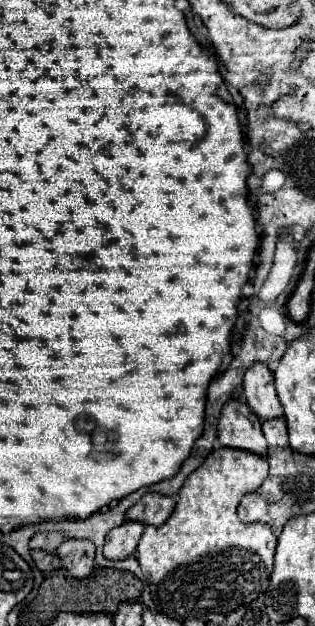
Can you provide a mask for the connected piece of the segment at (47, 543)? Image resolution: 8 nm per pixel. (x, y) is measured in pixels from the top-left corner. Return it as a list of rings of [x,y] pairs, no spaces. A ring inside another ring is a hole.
[[[39,532],[39,534],[35,534],[35,536],[31,538],[29,548],[31,548],[31,550],[39,548],[39,550],[45,550],[45,552],[53,554],[63,540],[65,540],[65,536],[63,536],[61,532]]]

